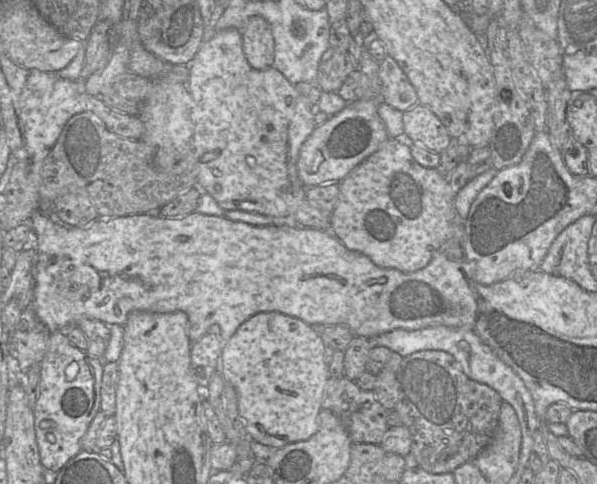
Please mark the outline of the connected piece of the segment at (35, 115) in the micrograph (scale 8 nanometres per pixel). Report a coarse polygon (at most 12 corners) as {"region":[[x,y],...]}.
{"region":[[29,70],[19,99],[24,145],[42,162],[87,111],[82,79]]}

